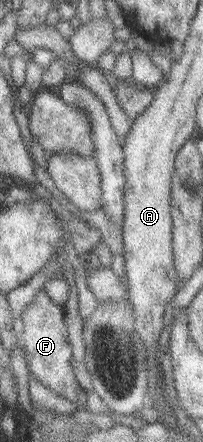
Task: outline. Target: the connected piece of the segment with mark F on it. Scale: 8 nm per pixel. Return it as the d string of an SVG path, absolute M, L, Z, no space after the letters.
M42 288L37 290L20 315L23 325L21 345L27 359L27 370L35 380L59 398L73 404L75 410L81 411L85 410L86 393L76 382L69 365L71 349L67 343L67 331L63 323L64 310L61 307L62 305L53 304Z

